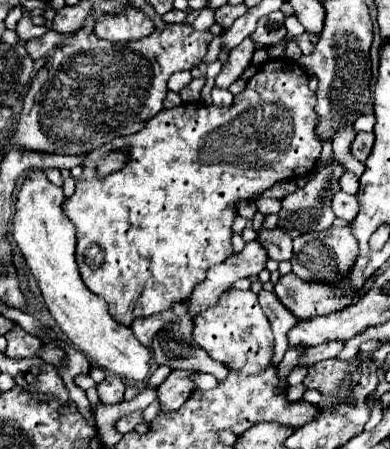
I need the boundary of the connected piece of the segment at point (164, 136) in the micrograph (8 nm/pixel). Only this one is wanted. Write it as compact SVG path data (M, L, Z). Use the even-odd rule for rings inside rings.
M270 59L268 63L264 63L256 75L248 81L246 89L234 97L234 105L228 107L228 109L222 109L222 107L214 107L214 105L200 105L200 103L186 103L186 105L180 105L180 107L174 107L174 109L162 109L154 119L150 119L142 131L130 135L130 137L120 137L120 139L114 139L112 143L107 143L98 149L86 154L82 161L82 175L78 177L78 183L76 183L76 191L72 197L68 197L62 205L62 211L64 215L74 223L76 227L76 239L78 239L78 247L76 247L76 263L78 263L78 271L86 283L86 287L104 297L106 303L108 303L108 311L110 315L120 323L120 325L130 325L136 317L150 317L154 313L160 313L164 309L168 309L170 305L174 303L180 303L180 301L186 301L190 297L190 291L202 283L206 279L206 271L208 267L212 265L218 265L222 263L226 257L230 257L232 253L232 243L230 243L230 237L232 237L232 221L234 221L234 215L236 215L236 201L240 199L252 199L252 197L258 197L264 189L272 187L274 183L278 181L284 181L284 179L300 179L302 175L308 177L310 171L314 169L318 157L320 157L320 151L322 151L322 145L314 133L314 127L318 123L318 117L314 113L314 105L316 105L316 93L308 87L308 75L306 71L292 59ZM120 149L128 149L128 163L108 175L108 177L98 177L96 173L96 162L112 151L120 151Z

